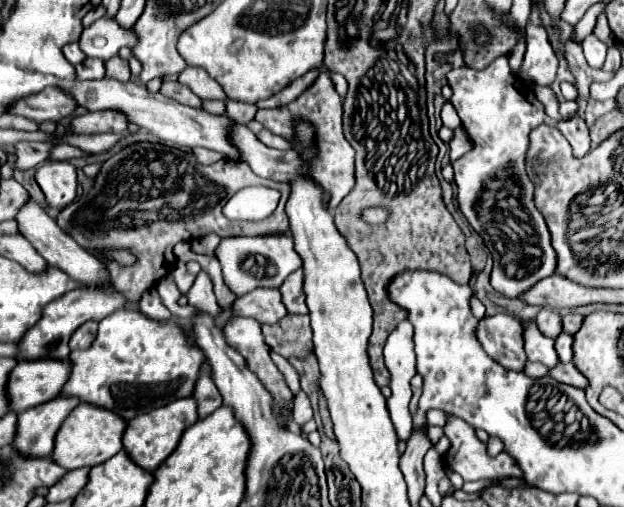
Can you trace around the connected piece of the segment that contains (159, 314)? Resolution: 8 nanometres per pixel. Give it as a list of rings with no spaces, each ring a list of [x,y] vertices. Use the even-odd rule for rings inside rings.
[[[149,288],[147,292],[143,292],[143,296],[139,300],[139,310],[159,322],[167,322],[171,318],[171,312],[163,306],[163,302],[157,294],[157,288]]]

